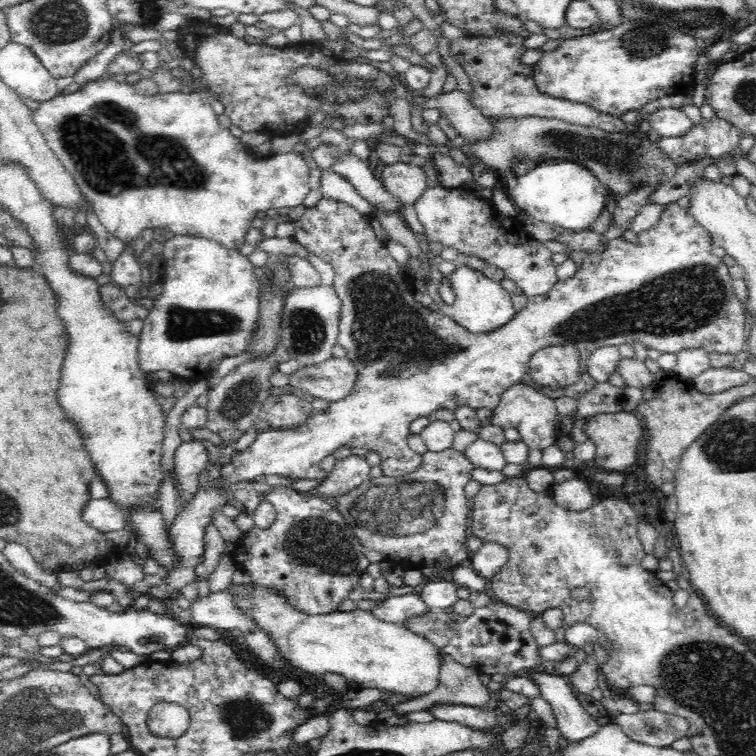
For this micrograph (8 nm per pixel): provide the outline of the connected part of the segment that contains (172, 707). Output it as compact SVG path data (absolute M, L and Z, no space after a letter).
M158 702L148 714L150 732L162 740L180 740L189 727L190 715L175 702Z

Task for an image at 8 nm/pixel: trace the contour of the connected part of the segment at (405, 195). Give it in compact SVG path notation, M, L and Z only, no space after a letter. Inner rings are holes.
M396 164L384 166L382 185L401 203L414 205L418 197L428 188L427 175L420 166Z

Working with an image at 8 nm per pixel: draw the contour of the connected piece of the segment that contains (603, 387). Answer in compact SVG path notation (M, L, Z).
M594 382L592 390L580 394L576 410L577 421L594 414L614 414L614 412L634 412L642 400L643 391L632 386L617 387L608 382Z

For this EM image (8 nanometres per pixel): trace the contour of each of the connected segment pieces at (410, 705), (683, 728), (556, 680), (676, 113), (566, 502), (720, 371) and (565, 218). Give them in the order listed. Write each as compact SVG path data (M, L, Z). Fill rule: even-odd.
M443 654L437 687L410 702L398 702L393 709L396 714L407 715L409 712L428 710L436 704L496 705L493 693L484 685L479 672L452 660L446 654Z
M658 708L634 714L613 714L612 719L628 738L648 746L671 746L686 737L690 727L686 718L663 713Z
M530 670L530 674L526 676L538 685L540 696L551 704L556 717L555 728L560 730L560 734L567 742L586 740L586 737L600 730L601 726L596 723L595 717L588 715L567 678L552 670L544 672Z
M662 108L647 116L647 119L651 127L664 138L682 137L694 126L685 112L676 108Z
M578 473L569 480L555 483L549 495L558 506L571 512L581 512L594 504L594 494L585 476Z
M721 367L702 372L692 381L696 390L704 394L716 394L735 386L742 386L750 379L751 376L745 371L735 369L734 367Z
M568 160L537 165L525 176L518 177L518 184L507 191L516 208L522 209L529 217L574 232L588 230L606 208L610 197L607 186L601 184L588 168Z

